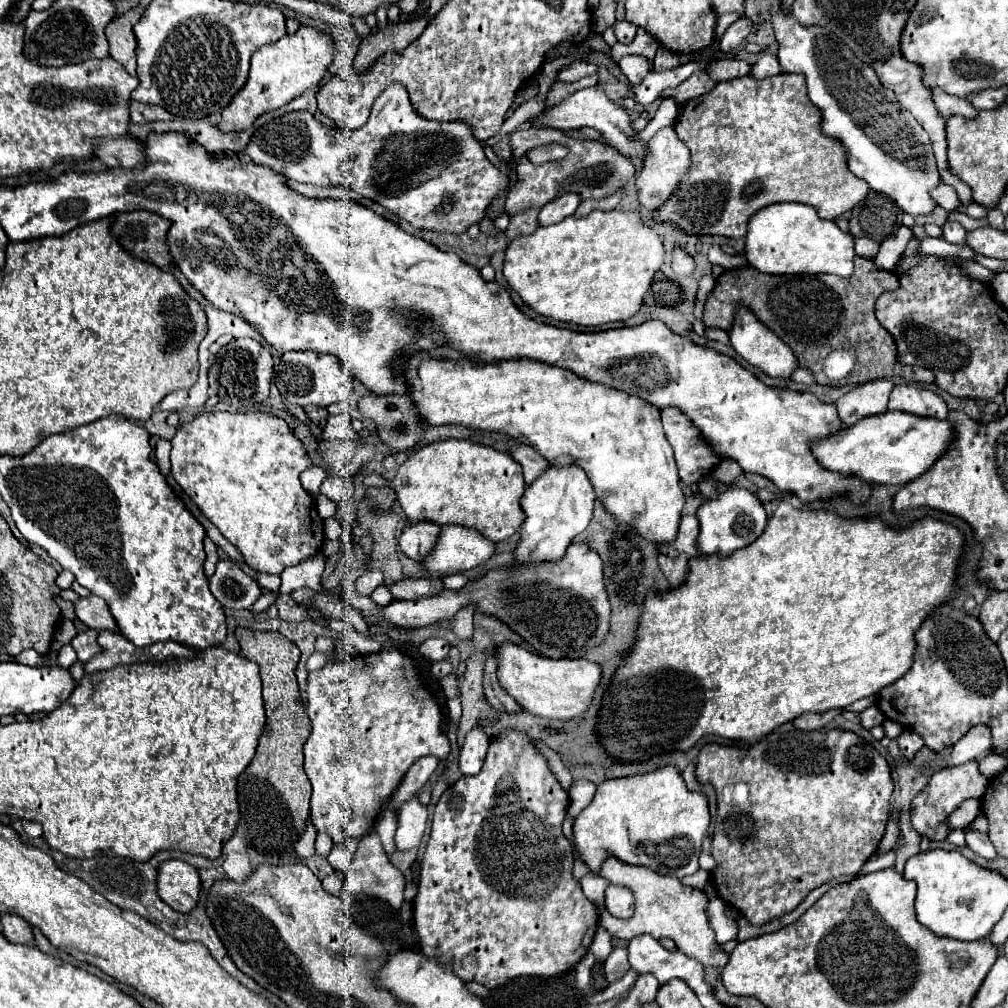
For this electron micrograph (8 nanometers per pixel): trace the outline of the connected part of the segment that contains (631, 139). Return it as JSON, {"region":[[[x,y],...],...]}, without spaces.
{"region":[[[585,88],[575,92],[573,96],[569,96],[567,100],[563,100],[561,104],[553,106],[551,110],[547,110],[539,120],[531,118],[531,124],[539,122],[543,128],[555,128],[555,130],[577,130],[577,128],[593,128],[601,134],[601,140],[609,146],[613,146],[615,150],[619,150],[623,156],[627,158],[637,158],[637,160],[645,160],[649,148],[647,142],[637,138],[639,132],[633,128],[629,114],[625,112],[625,108],[617,106],[615,102],[611,102],[603,92],[595,90],[595,88]]]}

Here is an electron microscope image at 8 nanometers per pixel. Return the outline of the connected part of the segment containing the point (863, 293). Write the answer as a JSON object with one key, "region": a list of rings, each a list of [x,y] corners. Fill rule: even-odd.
{"region":[[[855,256],[855,272],[851,278],[839,278],[839,276],[831,276],[831,274],[807,274],[807,276],[771,276],[771,274],[763,274],[757,268],[751,266],[743,266],[737,270],[725,270],[719,278],[717,284],[713,288],[713,292],[709,294],[707,302],[705,302],[705,312],[703,312],[703,324],[705,326],[719,326],[723,330],[729,330],[731,322],[733,322],[733,312],[735,312],[735,304],[737,302],[745,302],[757,316],[759,320],[771,328],[793,352],[797,358],[799,368],[807,368],[813,376],[815,382],[821,386],[845,386],[845,384],[863,384],[863,382],[871,382],[877,378],[893,378],[893,376],[901,376],[905,380],[911,382],[933,382],[933,372],[931,370],[923,370],[923,368],[915,368],[915,366],[905,366],[899,364],[897,358],[897,344],[895,338],[877,322],[875,318],[875,300],[887,292],[887,290],[895,290],[897,288],[897,274],[889,272],[889,270],[881,270],[873,264],[873,260],[869,258],[861,258]],[[837,334],[839,340],[835,346],[831,346],[831,350],[835,348],[851,348],[855,350],[855,358],[857,364],[855,368],[843,378],[843,380],[829,380],[823,374],[823,360],[827,352],[821,352],[823,340],[827,336]]]}

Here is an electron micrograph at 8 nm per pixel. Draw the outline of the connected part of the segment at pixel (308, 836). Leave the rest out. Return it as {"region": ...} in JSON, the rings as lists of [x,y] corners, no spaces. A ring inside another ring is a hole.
{"region":[[[307,818],[307,828],[305,828],[303,836],[299,838],[299,842],[295,844],[295,852],[301,858],[311,858],[315,854],[315,836],[317,836],[317,828],[311,822],[311,818]]]}

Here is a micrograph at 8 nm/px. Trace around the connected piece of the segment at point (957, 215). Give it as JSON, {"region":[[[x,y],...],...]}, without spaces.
{"region":[[[958,211],[950,213],[948,219],[958,221],[967,231],[971,231],[979,227],[988,226],[986,217],[982,219],[974,219]]]}

